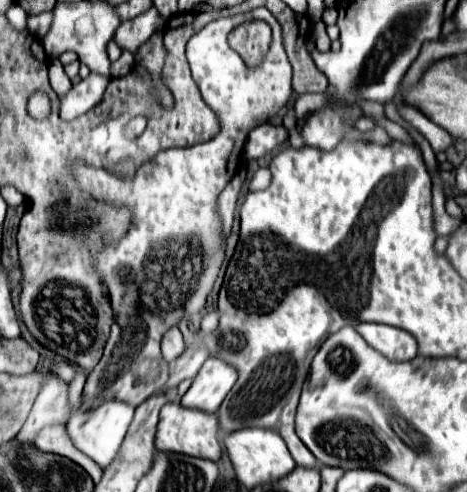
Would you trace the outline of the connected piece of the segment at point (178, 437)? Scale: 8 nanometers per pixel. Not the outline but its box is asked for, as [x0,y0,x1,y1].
[155,403,221,461]

